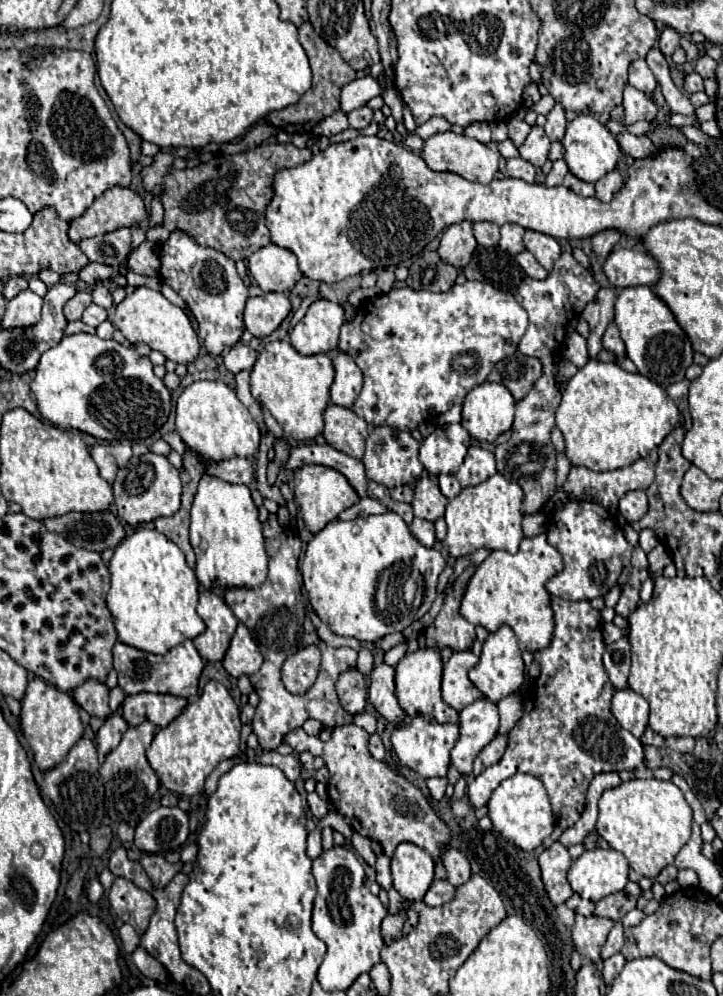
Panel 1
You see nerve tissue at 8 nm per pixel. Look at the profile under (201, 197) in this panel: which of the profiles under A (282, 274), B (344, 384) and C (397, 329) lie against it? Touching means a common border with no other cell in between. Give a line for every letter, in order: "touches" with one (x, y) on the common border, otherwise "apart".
A: touches (257, 250)
B: apart
C: apart

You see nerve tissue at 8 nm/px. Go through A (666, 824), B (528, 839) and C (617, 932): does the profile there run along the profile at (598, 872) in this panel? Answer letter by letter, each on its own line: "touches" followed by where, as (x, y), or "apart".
A: touches (622, 854)
B: apart
C: apart

